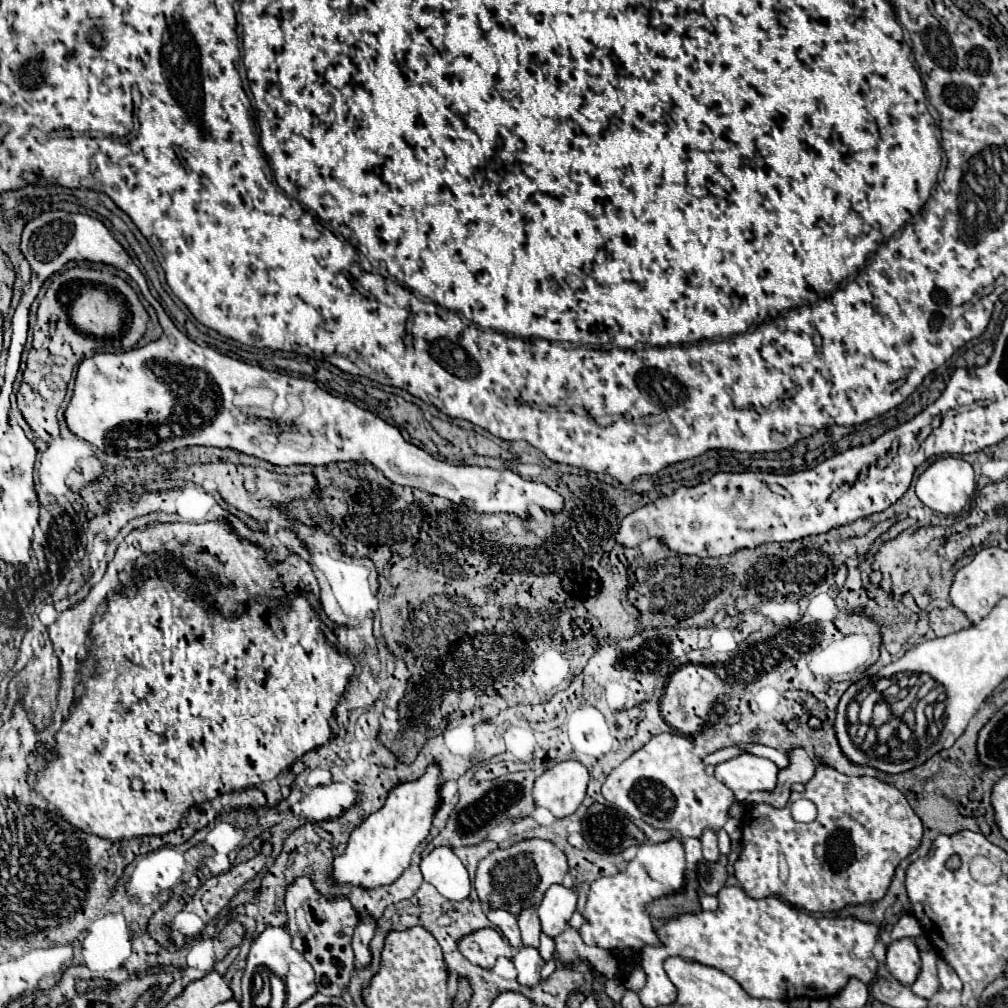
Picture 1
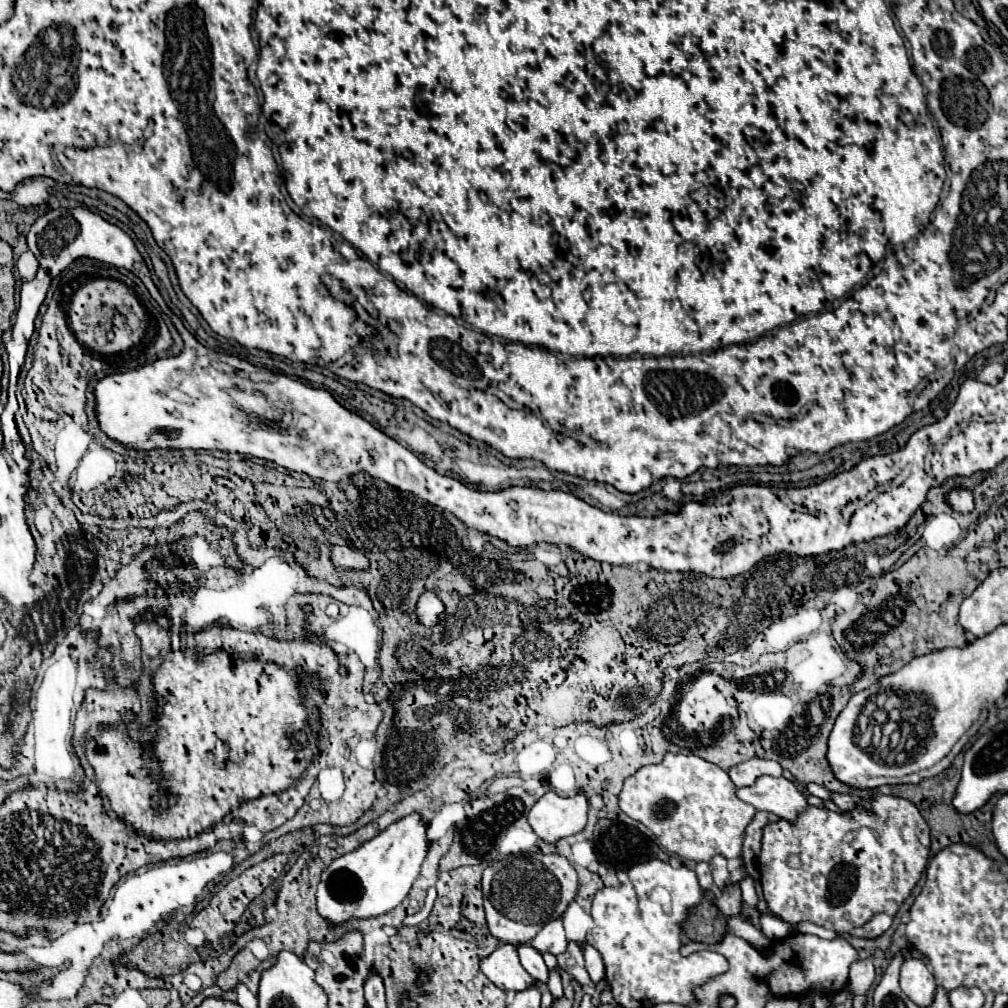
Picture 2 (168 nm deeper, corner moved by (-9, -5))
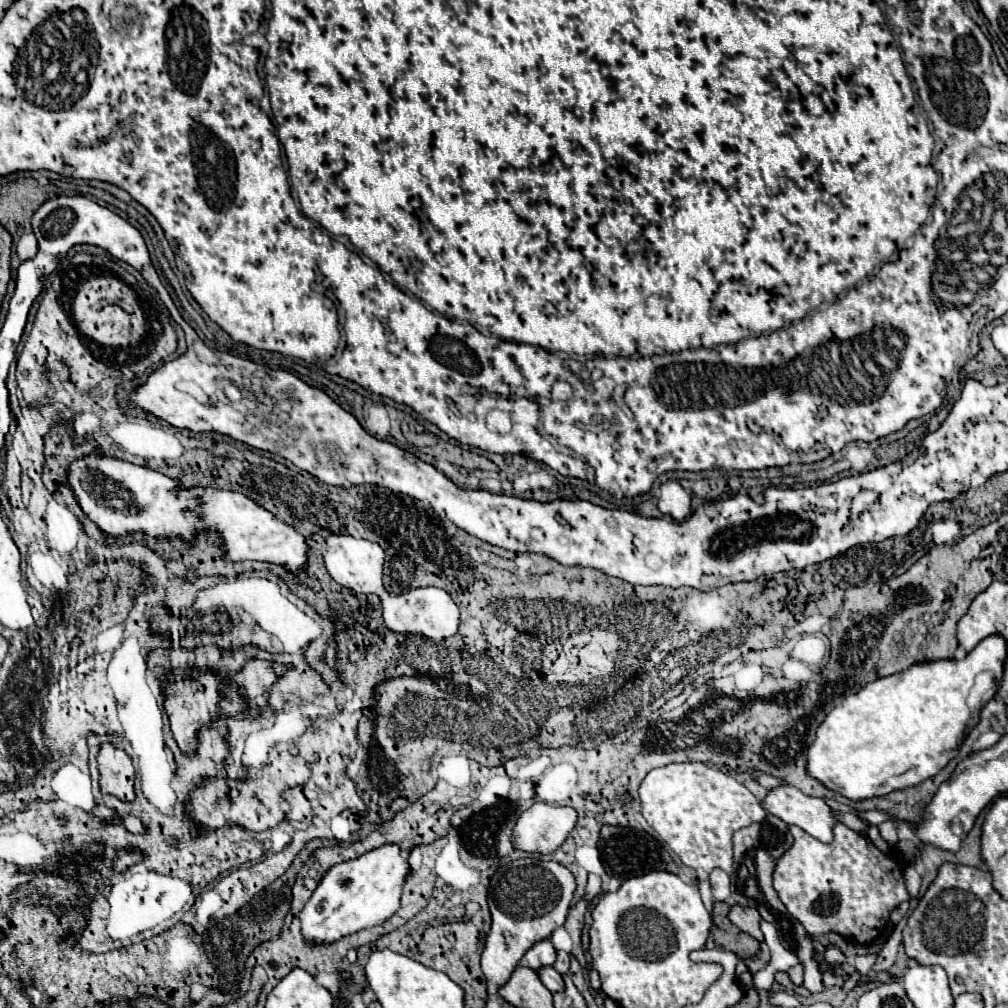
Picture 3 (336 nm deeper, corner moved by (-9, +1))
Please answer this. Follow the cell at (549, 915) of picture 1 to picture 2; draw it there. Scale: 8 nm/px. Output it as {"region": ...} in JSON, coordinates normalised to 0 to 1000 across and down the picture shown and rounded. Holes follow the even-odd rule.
{"region":[[[557,913],[545,915],[545,919],[539,919],[537,925],[529,931],[527,938],[529,938],[535,946],[547,944],[549,948],[553,948],[553,946],[561,944],[561,940],[563,940],[563,931],[561,931],[561,923],[559,923]]]}

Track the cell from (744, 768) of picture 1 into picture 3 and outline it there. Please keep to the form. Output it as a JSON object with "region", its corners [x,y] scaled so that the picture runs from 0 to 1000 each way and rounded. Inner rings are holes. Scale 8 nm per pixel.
{"region":[[[769,780],[761,786],[761,790],[755,794],[755,800],[769,808],[771,812],[775,812],[779,817],[789,817],[793,819],[795,823],[799,823],[801,827],[805,827],[807,831],[814,833],[814,835],[824,835],[826,833],[826,825],[824,821],[828,819],[828,812],[824,810],[824,802],[814,794],[814,792],[809,792],[809,790],[801,790],[797,788],[793,782],[787,782],[787,780]]]}

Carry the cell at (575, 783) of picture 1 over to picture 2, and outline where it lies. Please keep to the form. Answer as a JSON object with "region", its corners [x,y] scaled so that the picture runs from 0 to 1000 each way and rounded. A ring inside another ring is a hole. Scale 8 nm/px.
{"region":[[[543,786],[527,802],[523,815],[541,837],[551,837],[553,833],[568,829],[580,821],[582,792],[578,788],[559,792],[551,786]]]}

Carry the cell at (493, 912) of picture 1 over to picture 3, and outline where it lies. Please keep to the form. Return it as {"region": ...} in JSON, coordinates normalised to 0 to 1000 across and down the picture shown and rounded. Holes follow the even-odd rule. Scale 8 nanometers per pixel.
{"region":[[[549,958],[537,960],[537,964],[533,964],[533,968],[535,968],[535,972],[539,974],[539,978],[545,980],[547,984],[559,982],[559,970],[557,970],[557,966],[555,966]]]}

